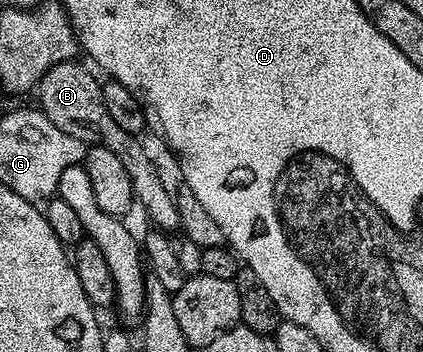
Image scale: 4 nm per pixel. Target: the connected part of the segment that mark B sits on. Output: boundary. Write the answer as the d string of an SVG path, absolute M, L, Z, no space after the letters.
M78 60L62 61L45 73L37 86L38 106L58 129L71 137L76 137L86 146L109 147L109 151L124 164L126 174L133 183L136 200L150 219L155 221L154 226L167 233L178 230L180 215L176 209L174 194L165 187L152 159L139 141L141 139L136 134L119 127L111 118L109 111L106 110L100 80L96 80L80 63Z

